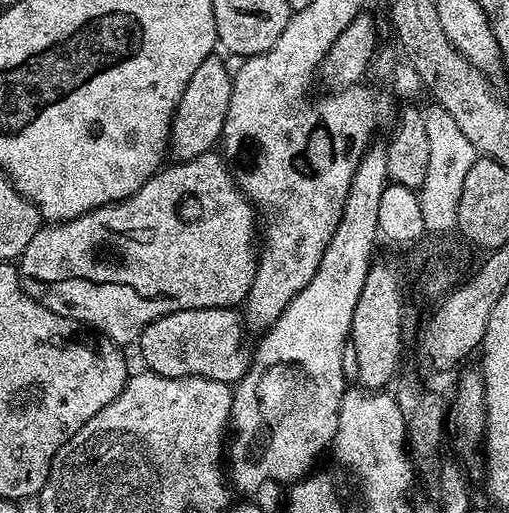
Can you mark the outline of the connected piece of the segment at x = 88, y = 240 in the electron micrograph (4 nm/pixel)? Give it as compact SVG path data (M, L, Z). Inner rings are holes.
M210 152L203 156L195 156L186 162L174 161L173 166L166 165L157 171L153 177L139 188L130 198L124 198L122 202L112 202L109 206L100 206L91 212L87 212L78 218L72 218L66 222L54 222L42 225L40 230L31 236L31 244L23 248L19 259L19 277L21 286L30 294L36 302L43 304L51 312L55 312L60 318L77 322L86 322L97 330L102 330L113 344L129 342L140 339L143 328L151 324L164 314L179 312L180 310L194 310L195 308L237 308L242 305L255 280L257 260L259 257L259 218L256 218L255 207L240 190L234 175L229 174L226 159L220 153Z

